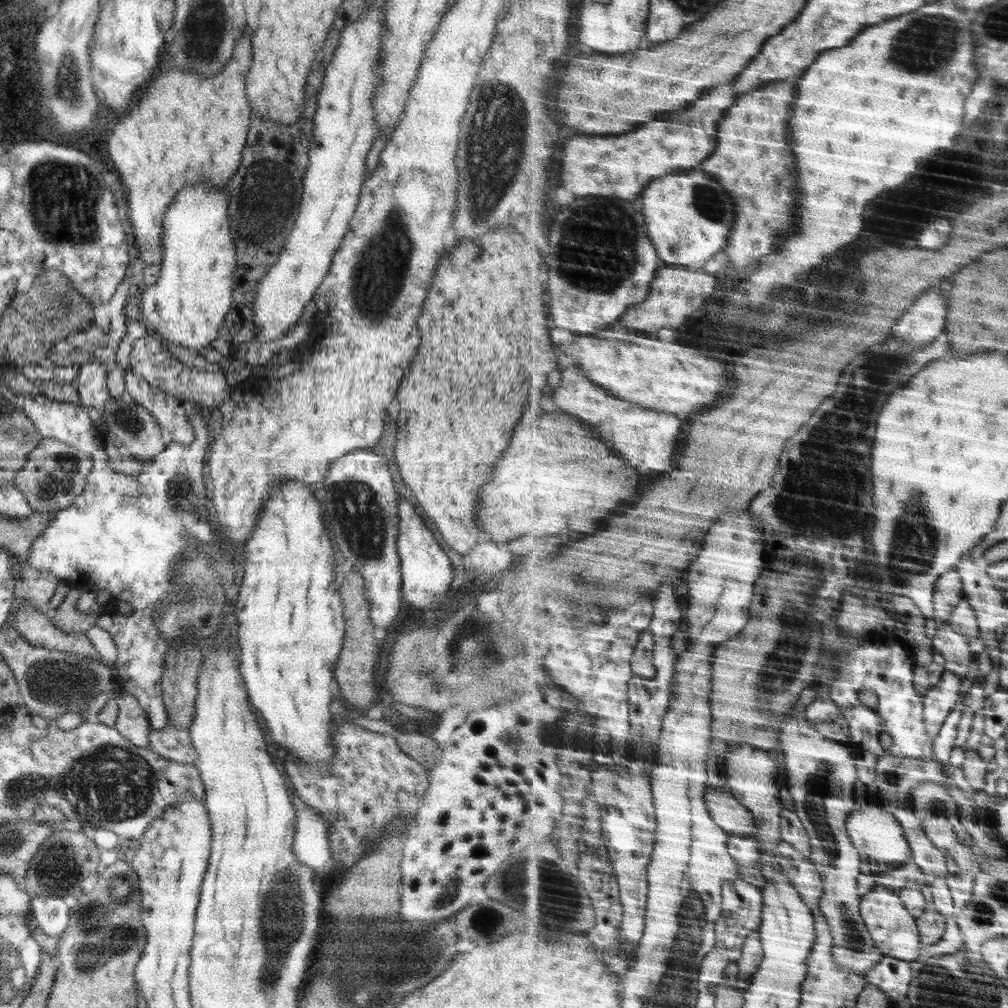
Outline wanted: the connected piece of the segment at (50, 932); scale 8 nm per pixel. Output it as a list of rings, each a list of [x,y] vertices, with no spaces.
[[[31,897],[29,916],[36,919],[38,926],[48,936],[60,936],[70,920],[70,909],[65,898]]]

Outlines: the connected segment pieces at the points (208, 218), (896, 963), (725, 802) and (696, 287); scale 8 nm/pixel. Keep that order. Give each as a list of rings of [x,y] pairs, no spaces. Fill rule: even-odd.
[[[202,184],[186,186],[166,209],[162,222],[162,266],[156,282],[146,285],[141,295],[142,321],[147,332],[158,340],[166,338],[168,342],[204,354],[210,348],[210,342],[220,335],[219,330],[232,304],[236,252],[228,228],[228,198],[222,188],[214,190]]]
[[[887,955],[867,972],[867,979],[888,992],[890,998],[906,1000],[912,985],[912,968],[911,961]]]
[[[710,784],[710,790],[706,793],[711,815],[718,820],[718,824],[728,830],[736,832],[736,835],[754,834],[758,830],[758,823],[754,813],[744,806],[737,798],[732,798],[724,788],[714,788]]]
[[[664,265],[653,282],[650,298],[634,306],[634,310],[630,310],[626,318],[622,318],[622,324],[638,330],[662,330],[666,326],[680,328],[688,320],[688,316],[700,310],[706,304],[706,298],[710,298],[718,288],[721,288],[718,286],[718,274],[712,276],[696,267]]]

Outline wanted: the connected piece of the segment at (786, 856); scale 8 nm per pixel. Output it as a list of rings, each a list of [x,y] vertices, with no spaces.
[[[782,842],[782,846],[778,848],[778,854],[780,854],[782,868],[805,901],[812,909],[821,908],[825,890],[822,874],[818,872],[816,864],[788,842]]]

